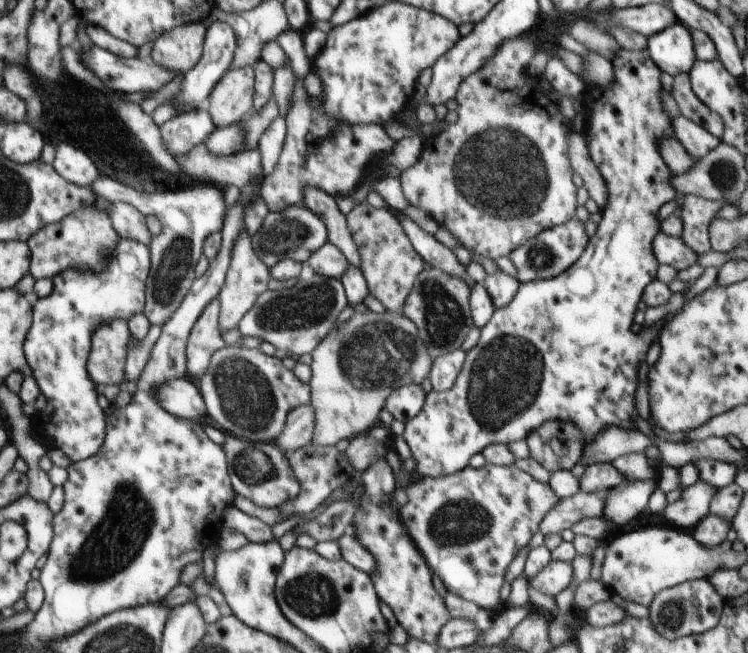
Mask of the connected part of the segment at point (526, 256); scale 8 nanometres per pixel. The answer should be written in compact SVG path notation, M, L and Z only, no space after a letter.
M574 217L568 219L564 224L543 230L540 234L515 248L508 257L518 270L520 283L546 280L568 270L580 258L588 243L589 236L585 234L585 222Z

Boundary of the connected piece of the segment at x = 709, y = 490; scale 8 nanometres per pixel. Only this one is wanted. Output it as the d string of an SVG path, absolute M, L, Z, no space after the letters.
M698 480L682 490L676 502L668 503L662 514L674 528L689 532L710 513L709 504L715 492L712 485Z

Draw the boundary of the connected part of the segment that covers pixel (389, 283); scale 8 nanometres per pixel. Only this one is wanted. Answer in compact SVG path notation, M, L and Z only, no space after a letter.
M364 200L345 217L361 256L359 269L366 279L370 295L377 298L388 313L400 311L417 276L424 270L425 260L416 252L390 207L377 209Z

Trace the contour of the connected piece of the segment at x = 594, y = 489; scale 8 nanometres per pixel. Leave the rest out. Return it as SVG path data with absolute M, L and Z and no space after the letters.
M592 463L579 478L579 487L582 492L603 495L622 481L621 472L612 463Z

